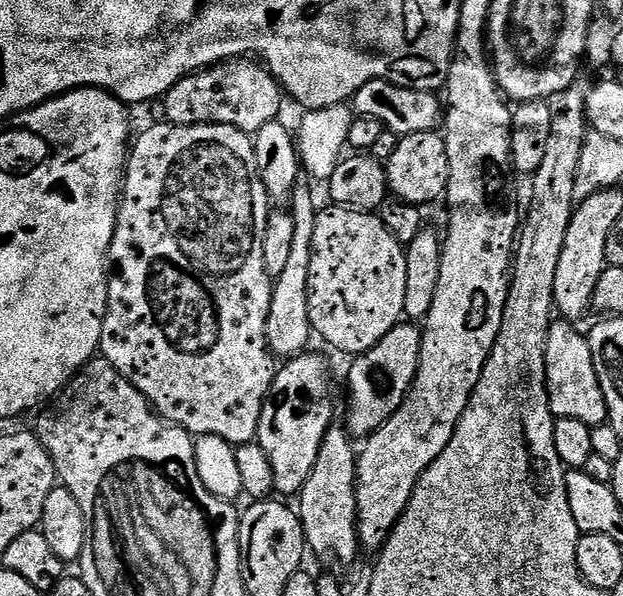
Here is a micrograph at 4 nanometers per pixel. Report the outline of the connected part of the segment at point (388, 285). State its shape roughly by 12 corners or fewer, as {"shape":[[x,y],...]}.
{"shape":[[327,206],[309,266],[314,335],[350,354],[404,319],[404,245]]}

